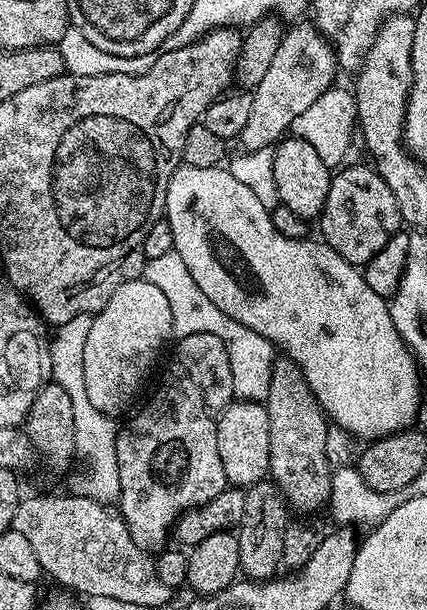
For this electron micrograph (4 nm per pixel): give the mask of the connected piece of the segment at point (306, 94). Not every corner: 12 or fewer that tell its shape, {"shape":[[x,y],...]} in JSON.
{"shape":[[312,22],[282,34],[246,152],[276,144],[334,86],[332,45]]}

